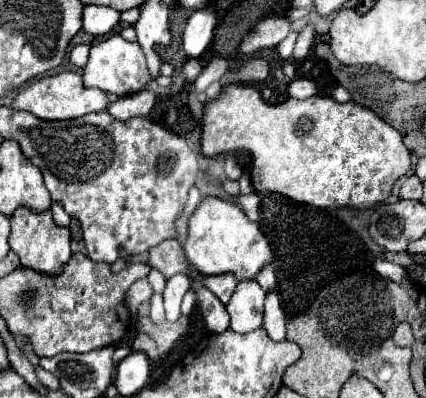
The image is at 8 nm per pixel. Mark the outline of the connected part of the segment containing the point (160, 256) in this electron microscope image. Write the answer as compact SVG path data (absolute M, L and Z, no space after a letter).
M164 240L158 246L150 248L150 266L160 270L166 278L179 272L187 274L192 279L199 275L191 269L178 240Z

